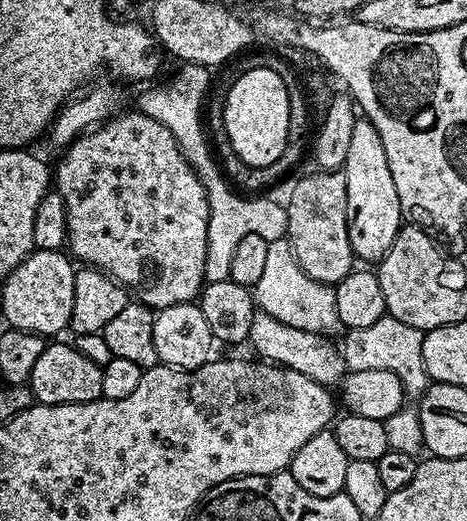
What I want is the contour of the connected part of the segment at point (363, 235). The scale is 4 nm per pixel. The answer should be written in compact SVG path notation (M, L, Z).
M360 119L356 123L356 127L352 127L352 139L348 146L348 159L344 166L344 172L346 175L346 186L348 187L348 239L352 243L352 251L359 262L370 263L366 261L371 261L371 263L377 263L381 261L382 256L392 247L399 229L404 224L404 218L400 211L400 195L396 195L396 183L392 183L392 171L388 171L388 155L384 155L384 143L380 143L380 135L376 131L376 127L372 127L372 123L368 120Z

